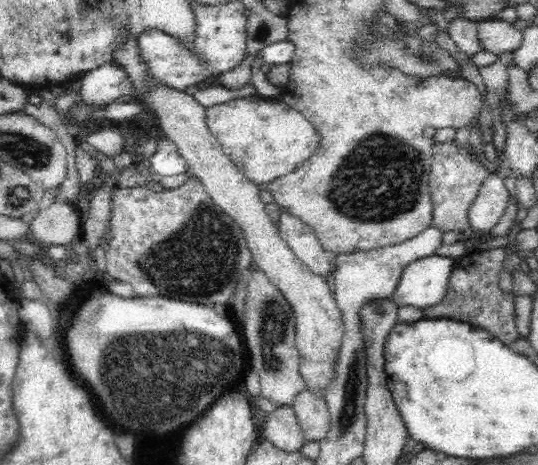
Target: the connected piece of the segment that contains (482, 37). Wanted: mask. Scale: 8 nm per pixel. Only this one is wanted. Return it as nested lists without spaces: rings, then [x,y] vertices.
[[[485,20],[477,24],[477,42],[480,50],[497,54],[517,49],[522,40],[522,32],[506,21]]]

